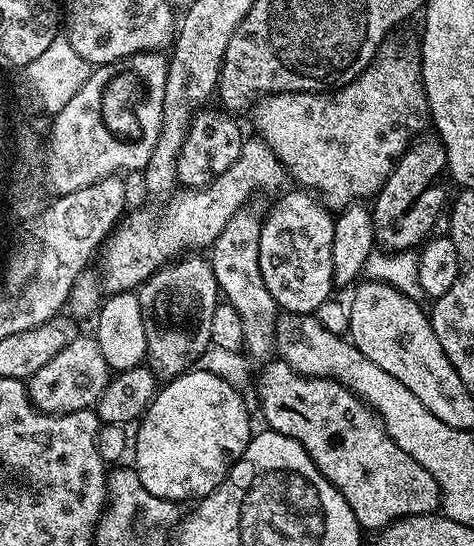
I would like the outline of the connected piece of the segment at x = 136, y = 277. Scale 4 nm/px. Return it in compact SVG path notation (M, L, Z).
M252 137L242 141L239 160L235 160L235 164L231 164L231 168L227 168L227 172L223 172L210 186L178 189L162 205L166 206L158 218L149 210L133 209L122 217L104 243L105 259L99 265L101 281L110 295L136 291L155 271L172 262L186 248L212 247L219 232L227 228L227 220L248 203L245 201L252 196L256 186L261 190L282 189L280 186L287 182L285 166L266 142L262 142L260 137Z

